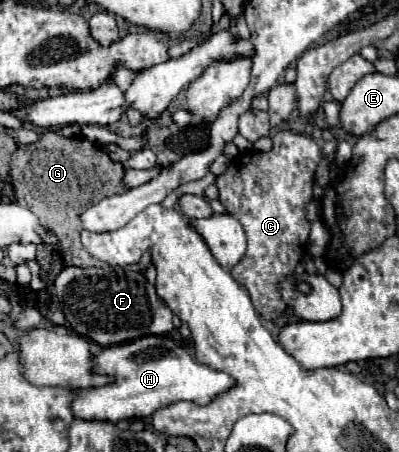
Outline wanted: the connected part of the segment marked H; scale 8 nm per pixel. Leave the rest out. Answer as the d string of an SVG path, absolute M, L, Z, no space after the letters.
M155 335L105 347L101 353L95 355L95 369L99 373L115 375L117 381L105 387L77 391L71 409L73 415L79 419L97 419L111 423L117 423L127 417L145 419L153 411L177 401L195 401L199 405L205 405L215 395L235 385L235 381L227 373L213 371L197 363L183 347L175 345L171 337Z

